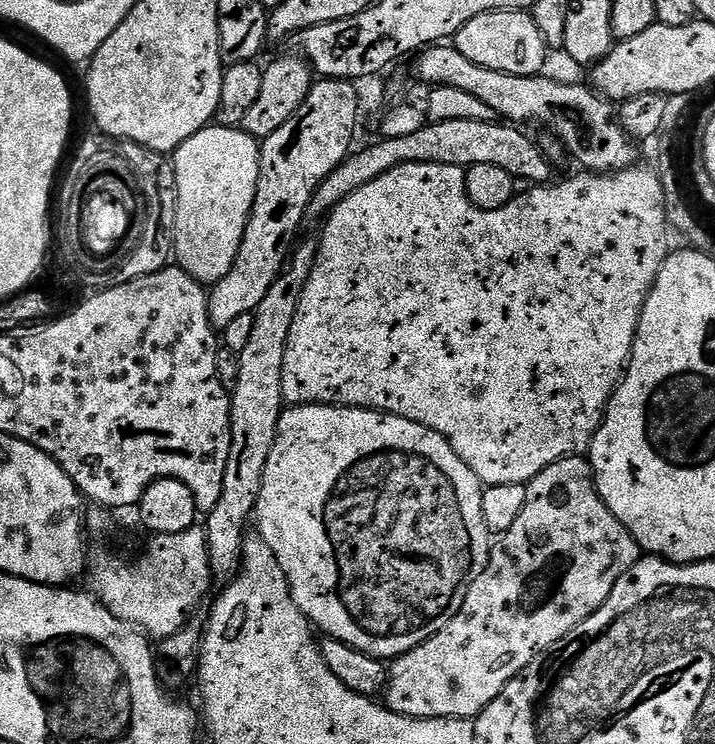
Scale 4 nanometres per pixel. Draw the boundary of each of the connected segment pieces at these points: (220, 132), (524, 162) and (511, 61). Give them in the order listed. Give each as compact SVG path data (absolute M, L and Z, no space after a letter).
M209 126L198 134L186 138L171 157L176 171L176 235L174 237L174 260L178 267L205 286L217 284L234 266L238 246L242 246L244 231L254 206L260 173L260 144L255 136L243 127L223 128Z
M457 118L454 122L425 123L424 127L419 128L414 134L381 139L381 144L372 144L361 152L353 151L348 159L340 163L322 181L318 190L312 195L308 216L327 217L333 208L346 198L350 198L354 190L362 190L362 186L374 182L374 178L398 166L414 162L458 166L465 170L473 168L475 164L502 166L502 170L506 170L506 174L510 174L517 181L532 180L528 182L536 186L547 185L553 179L553 161L548 159L543 147L539 148L526 133L519 132L516 128L519 127L508 122L470 122Z
M524 10L510 12L487 12L478 14L458 30L454 38L454 47L470 62L478 62L478 66L486 66L490 70L498 70L506 74L534 76L545 71L544 59L550 55L550 49L544 43L538 26L531 15Z

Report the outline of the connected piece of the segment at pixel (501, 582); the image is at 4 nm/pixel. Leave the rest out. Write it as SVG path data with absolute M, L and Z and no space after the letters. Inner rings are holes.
M583 455L567 456L550 466L546 466L546 470L542 470L534 479L529 480L527 486L526 506L522 506L522 514L518 514L514 526L510 526L510 530L506 530L497 539L500 541L497 544L495 541L491 545L488 565L484 567L484 572L478 578L478 582L474 582L474 586L470 586L470 594L466 594L466 602L462 602L462 610L458 610L458 614L454 618L450 618L450 622L446 622L446 626L442 626L442 630L438 630L438 634L434 634L414 650L410 650L391 661L388 668L388 683L382 693L386 707L391 712L419 720L437 720L438 718L466 720L479 716L483 708L490 702L494 702L494 698L498 698L500 691L539 652L545 652L550 646L554 646L554 642L566 638L566 634L570 634L570 630L574 630L574 626L578 626L586 618L590 618L590 614L597 612L606 602L606 598L610 598L610 590L614 590L618 578L622 578L622 574L626 574L626 570L630 570L630 566L634 566L640 561L642 555L640 545L626 530L626 526L622 526L622 522L618 522L618 518L614 518L614 514L610 514L610 510L602 502L602 498L596 489L596 481L592 478L592 466Z

